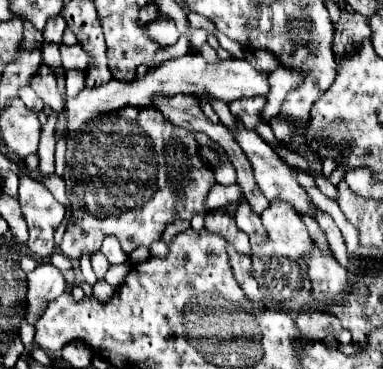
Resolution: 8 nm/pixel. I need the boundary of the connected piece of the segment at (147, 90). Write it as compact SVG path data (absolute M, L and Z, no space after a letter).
M187 52L183 58L163 62L159 66L153 66L143 78L131 80L131 82L119 82L119 80L109 80L103 86L93 86L85 88L77 98L67 100L67 110L59 114L57 122L57 138L61 136L63 128L69 128L69 136L87 120L97 118L99 114L115 112L127 106L133 108L153 108L155 98L173 98L177 94L187 94L193 96L199 102L209 102L211 98L231 102L237 98L251 98L251 96L265 96L269 92L267 84L267 74L257 72L247 60L233 60L229 58L227 62L213 62L207 64L199 52Z

